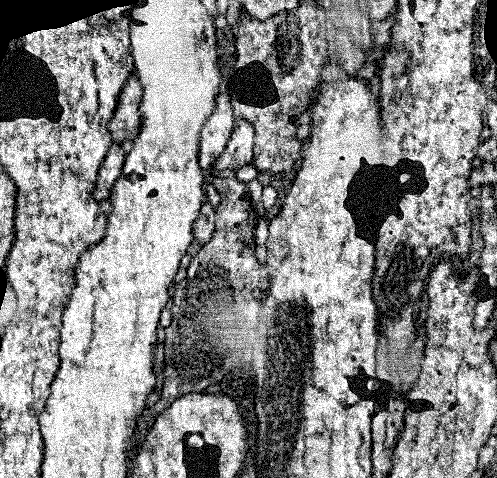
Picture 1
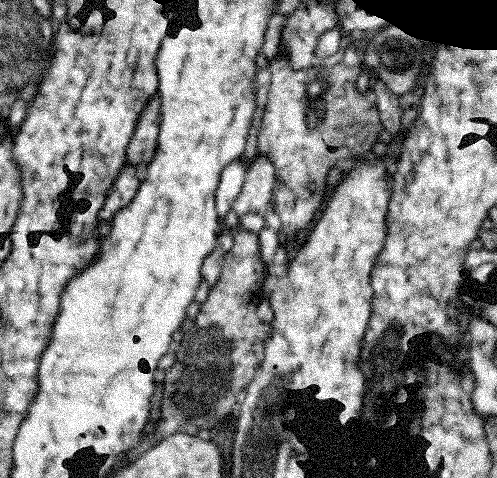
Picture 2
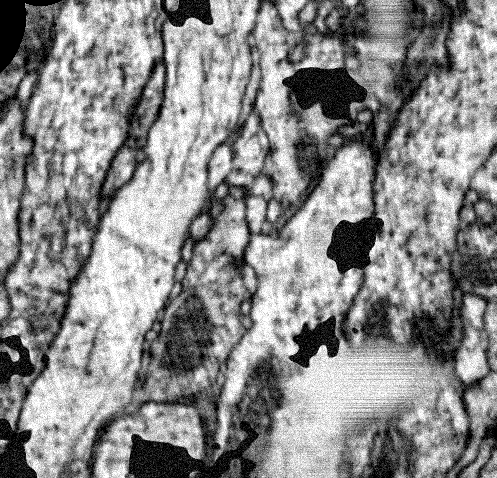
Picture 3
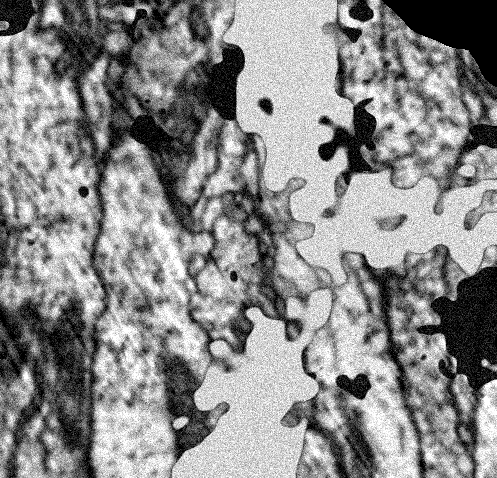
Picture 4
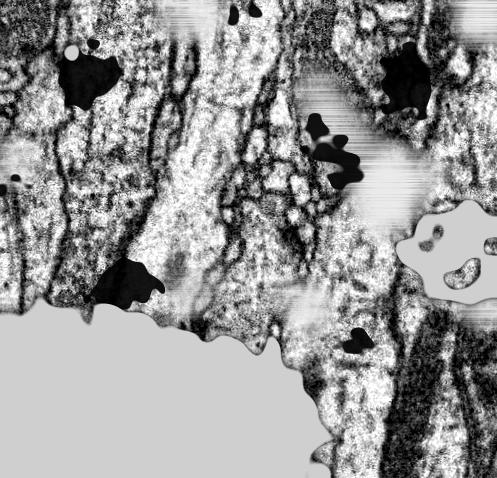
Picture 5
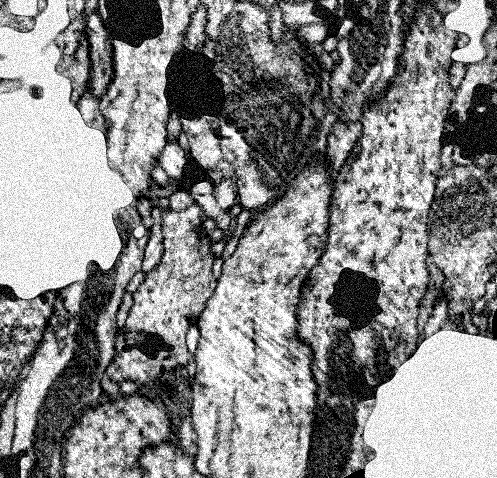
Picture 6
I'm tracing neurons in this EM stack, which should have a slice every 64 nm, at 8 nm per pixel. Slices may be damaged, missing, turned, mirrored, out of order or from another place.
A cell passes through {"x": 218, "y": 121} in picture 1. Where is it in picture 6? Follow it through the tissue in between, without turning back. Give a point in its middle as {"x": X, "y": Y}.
{"x": 173, "y": 160}

